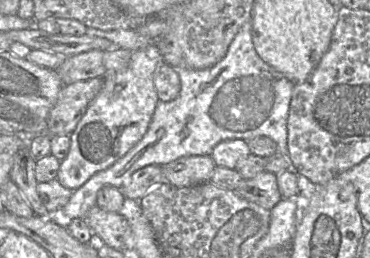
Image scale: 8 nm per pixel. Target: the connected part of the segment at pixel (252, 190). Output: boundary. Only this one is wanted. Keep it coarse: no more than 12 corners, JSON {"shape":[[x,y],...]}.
{"shape":[[263,171],[234,192],[268,210],[282,199],[276,175]]}

